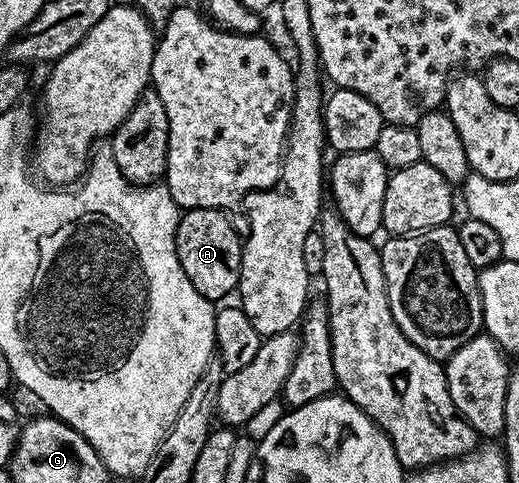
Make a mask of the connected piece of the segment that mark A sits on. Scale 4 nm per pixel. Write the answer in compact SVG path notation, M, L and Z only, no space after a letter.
M190 208L181 215L176 231L176 253L182 270L186 270L186 278L190 278L198 294L213 302L220 302L231 292L233 295L240 283L244 245L241 233L240 236L236 233L228 216L227 211L219 208Z

